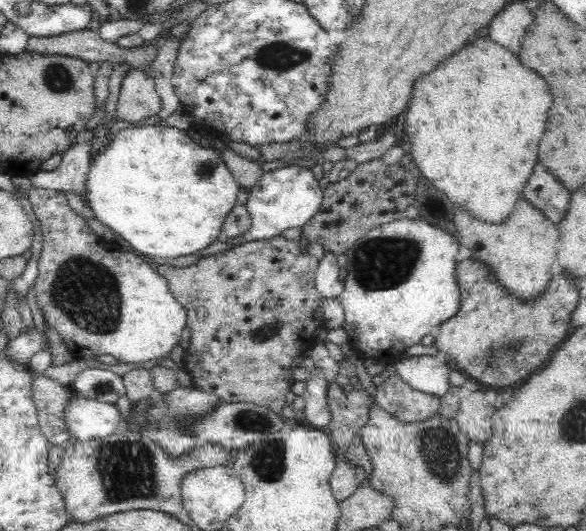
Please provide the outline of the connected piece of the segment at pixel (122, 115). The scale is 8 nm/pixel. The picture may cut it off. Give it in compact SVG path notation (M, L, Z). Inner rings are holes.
M129 70L121 81L115 119L141 121L155 115L159 107L161 98L152 77L143 70Z

